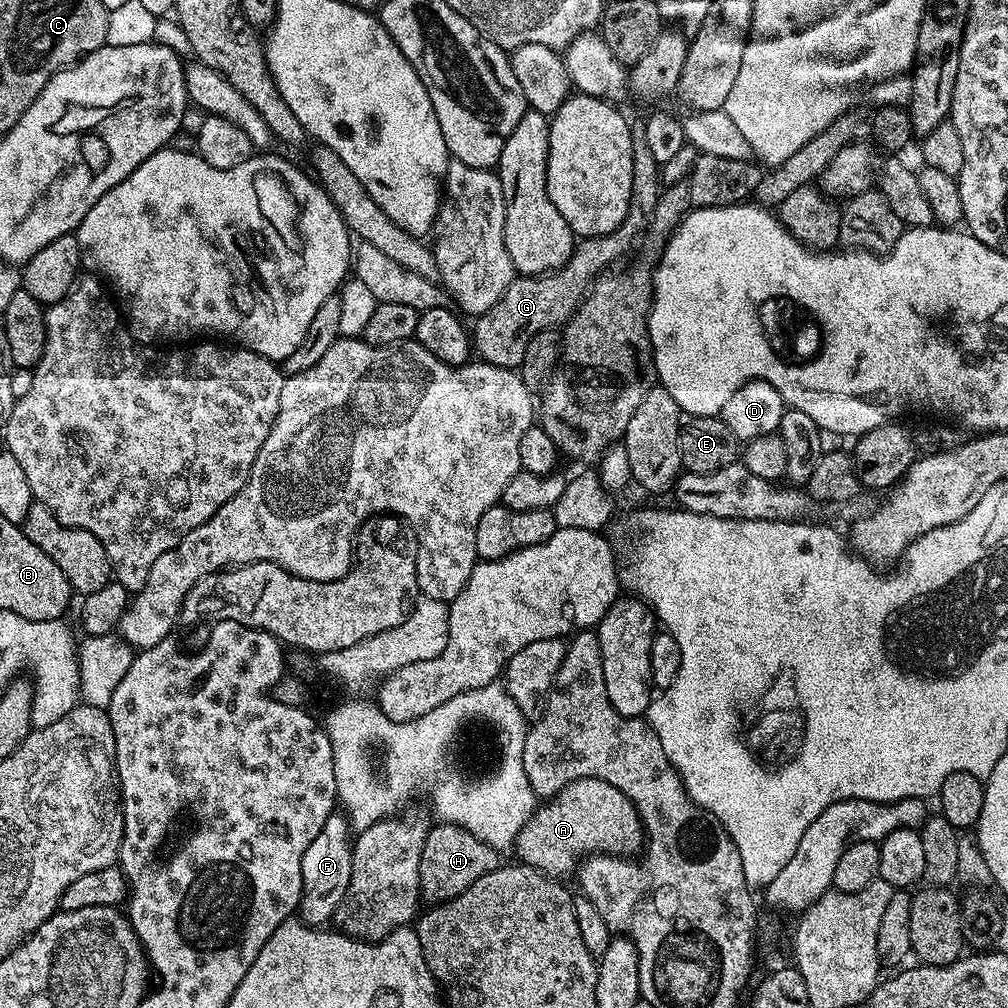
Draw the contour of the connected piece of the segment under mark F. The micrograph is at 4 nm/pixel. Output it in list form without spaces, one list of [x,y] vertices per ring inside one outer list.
[[[333,814],[326,818],[326,826],[318,830],[318,838],[306,846],[306,854],[302,854],[302,894],[300,895],[299,919],[309,926],[324,926],[327,920],[335,917],[342,898],[346,898],[346,890],[350,886],[352,873],[352,846],[354,832],[343,814]]]

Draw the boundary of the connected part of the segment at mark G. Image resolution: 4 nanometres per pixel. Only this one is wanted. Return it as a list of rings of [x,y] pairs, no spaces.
[[[640,126],[633,127],[632,130],[632,157],[634,178],[630,206],[624,221],[610,234],[581,239],[573,247],[571,258],[557,272],[546,272],[542,276],[517,275],[510,286],[506,286],[498,302],[494,302],[494,306],[490,306],[490,310],[486,310],[481,316],[475,317],[473,324],[476,325],[471,325],[470,339],[475,355],[483,363],[499,368],[519,369],[522,358],[526,358],[526,346],[530,346],[534,337],[540,332],[556,330],[567,324],[601,273],[609,266],[619,265],[616,263],[635,246],[636,239],[647,233],[648,223],[652,221],[652,215],[660,201],[662,185],[660,165],[654,162],[654,157],[646,146],[646,134]]]

